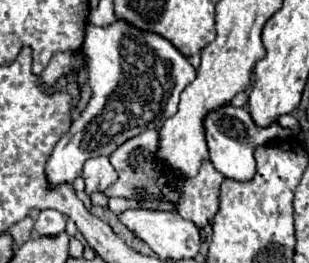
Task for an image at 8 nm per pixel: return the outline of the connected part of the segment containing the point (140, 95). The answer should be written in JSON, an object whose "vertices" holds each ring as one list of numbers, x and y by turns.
{"vertices":[[120,18,106,28,90,22,82,48,88,58,92,96,46,162,46,180,52,188,72,184,82,176,82,166,88,158,110,156,118,146,144,132,148,126,158,130,164,120,178,112,180,94,196,78,196,68,170,40,156,32,138,30,134,24]]}

